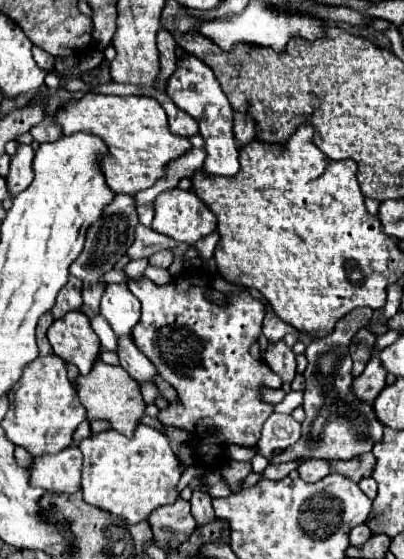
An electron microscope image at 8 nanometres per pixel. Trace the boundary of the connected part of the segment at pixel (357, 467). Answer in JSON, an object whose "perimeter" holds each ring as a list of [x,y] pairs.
{"perimeter":[[[363,453],[361,457],[355,457],[351,461],[333,461],[331,471],[345,473],[349,479],[359,483],[363,477],[369,477],[373,473],[373,465],[375,465],[373,453]]]}

